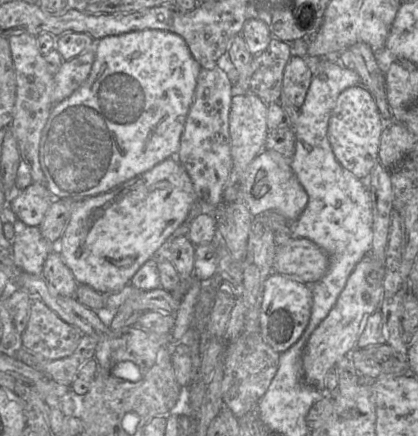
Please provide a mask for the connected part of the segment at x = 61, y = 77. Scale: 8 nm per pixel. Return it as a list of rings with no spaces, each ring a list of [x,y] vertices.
[[[94,48],[62,62],[53,78],[52,107],[68,98],[88,78],[95,59]]]

